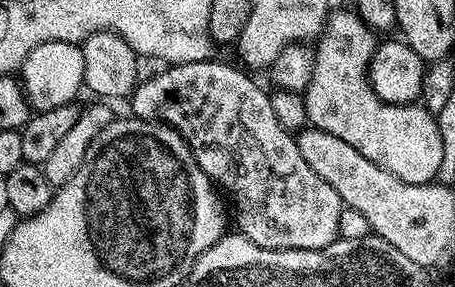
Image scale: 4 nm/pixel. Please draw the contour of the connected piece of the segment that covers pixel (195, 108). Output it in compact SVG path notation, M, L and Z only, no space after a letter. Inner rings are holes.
M216 58L198 60L188 64L173 64L164 67L156 76L140 79L129 97L132 117L141 120L157 120L168 124L183 136L191 147L193 158L216 189L227 191L229 212L238 235L257 242L269 250L317 250L339 239L341 210L345 207L337 190L329 186L317 174L313 174L309 162L301 158L299 141L288 129L277 122L273 114L273 102L268 89L263 89L242 67L222 64Z

